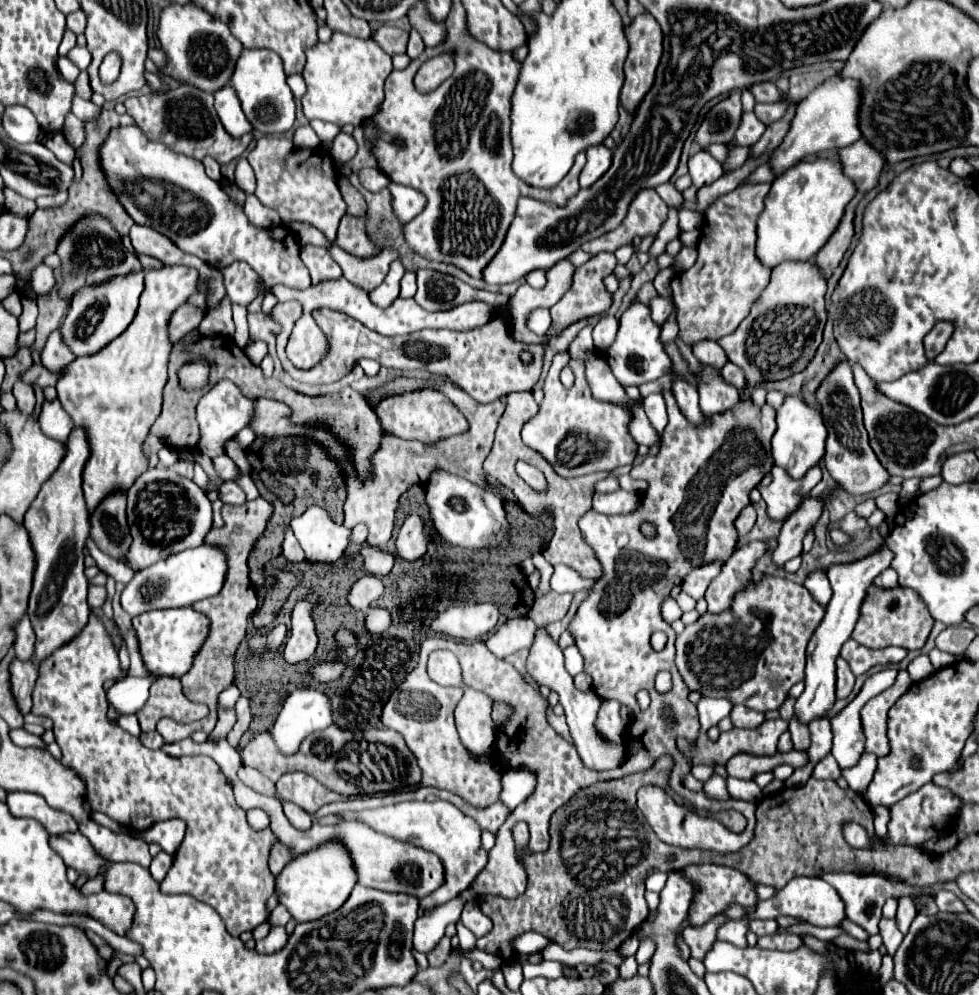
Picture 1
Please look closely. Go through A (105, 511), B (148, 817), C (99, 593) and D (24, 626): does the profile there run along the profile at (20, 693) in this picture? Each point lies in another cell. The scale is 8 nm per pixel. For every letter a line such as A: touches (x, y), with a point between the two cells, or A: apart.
A: touches (90, 526)
B: touches (49, 655)
C: touches (87, 600)
D: touches (35, 640)

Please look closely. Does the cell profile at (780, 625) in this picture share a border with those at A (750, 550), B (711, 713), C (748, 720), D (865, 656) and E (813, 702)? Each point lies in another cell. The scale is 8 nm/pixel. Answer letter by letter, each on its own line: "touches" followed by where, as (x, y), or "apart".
A: touches (731, 602)
B: touches (719, 698)
C: touches (750, 707)
D: apart
E: touches (809, 642)

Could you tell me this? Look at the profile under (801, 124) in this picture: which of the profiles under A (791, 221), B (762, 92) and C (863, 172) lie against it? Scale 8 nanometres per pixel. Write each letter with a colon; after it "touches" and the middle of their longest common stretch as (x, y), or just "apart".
A: touches (795, 164)
B: apart
C: touches (851, 144)

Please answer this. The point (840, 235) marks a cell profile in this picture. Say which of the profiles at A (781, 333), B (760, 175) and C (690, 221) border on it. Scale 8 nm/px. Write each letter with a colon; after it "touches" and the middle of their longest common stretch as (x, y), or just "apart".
A: touches (819, 268)
B: apart
C: apart

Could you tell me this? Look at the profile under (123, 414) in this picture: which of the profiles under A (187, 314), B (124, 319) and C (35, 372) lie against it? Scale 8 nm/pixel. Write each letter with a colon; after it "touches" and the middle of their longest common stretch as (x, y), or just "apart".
A: touches (169, 320)
B: touches (126, 327)
C: touches (59, 378)

